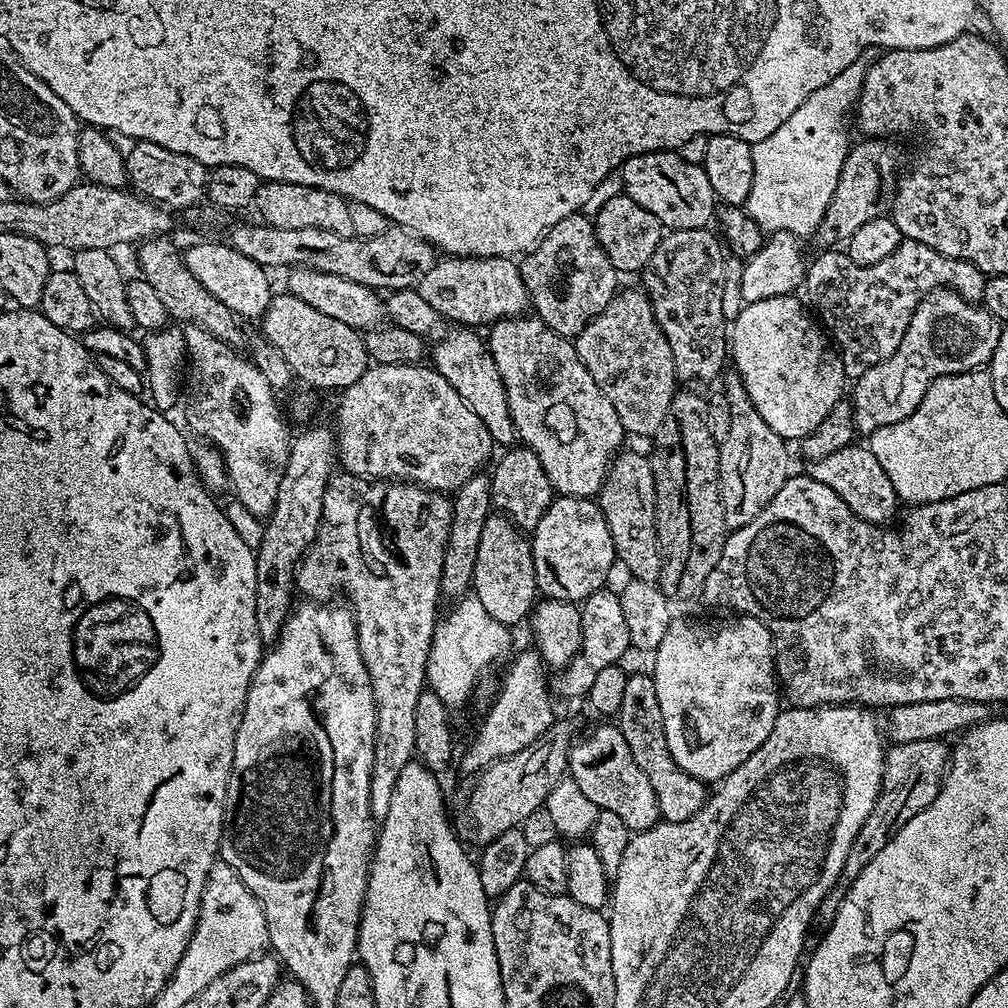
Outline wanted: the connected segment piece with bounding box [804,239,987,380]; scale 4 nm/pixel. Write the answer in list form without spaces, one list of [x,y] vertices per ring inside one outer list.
[[[903,239],[893,254],[868,268],[848,266],[845,251],[824,250],[824,253],[811,264],[809,270],[806,270],[804,289],[806,288],[811,302],[809,305],[814,310],[816,308],[819,314],[817,317],[835,344],[837,355],[843,363],[845,377],[857,380],[866,370],[880,364],[894,350],[898,350],[898,346],[901,345],[902,338],[905,337],[905,332],[910,326],[910,317],[926,294],[930,294],[935,288],[950,288],[963,300],[980,302],[984,299],[986,280],[985,273],[980,272],[968,260],[950,259],[934,250],[933,247],[926,246],[925,243]]]

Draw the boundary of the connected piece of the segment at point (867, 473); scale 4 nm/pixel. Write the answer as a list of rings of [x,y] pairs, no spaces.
[[[853,442],[834,450],[834,454],[826,454],[826,458],[811,461],[810,475],[822,482],[822,486],[830,486],[830,490],[834,490],[834,494],[838,494],[838,498],[842,498],[858,518],[875,525],[888,517],[898,497],[890,478],[886,478],[886,470],[878,466],[878,458],[874,458],[871,447],[859,448],[858,444]]]

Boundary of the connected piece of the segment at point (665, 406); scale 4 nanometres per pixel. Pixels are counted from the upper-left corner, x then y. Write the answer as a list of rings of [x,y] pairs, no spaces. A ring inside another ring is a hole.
[[[639,287],[617,291],[611,302],[602,309],[599,316],[595,316],[580,335],[575,337],[576,353],[586,366],[590,378],[610,398],[610,406],[618,410],[618,418],[622,422],[625,433],[636,436],[655,437],[658,426],[662,426],[662,418],[666,418],[666,410],[670,410],[670,402],[676,397],[678,379],[675,374],[675,360],[671,354],[670,344],[664,337],[655,320],[651,299]]]

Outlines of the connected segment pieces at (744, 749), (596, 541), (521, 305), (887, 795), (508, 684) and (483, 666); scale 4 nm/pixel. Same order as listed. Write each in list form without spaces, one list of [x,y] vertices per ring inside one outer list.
[[[736,614],[733,617],[733,620],[724,620],[721,624],[714,625],[713,628],[707,628],[704,624],[695,624],[692,620],[673,619],[672,625],[666,630],[666,636],[662,638],[662,642],[657,646],[654,653],[654,659],[656,659],[654,679],[656,681],[658,720],[659,723],[664,725],[668,749],[674,758],[674,762],[682,771],[705,782],[711,782],[711,780],[719,782],[730,775],[742,762],[746,762],[746,758],[750,758],[750,754],[754,754],[754,750],[758,750],[758,746],[762,746],[762,742],[766,742],[770,730],[774,730],[774,722],[777,716],[782,711],[782,705],[780,705],[780,700],[782,704],[782,696],[778,691],[778,677],[770,630],[763,622],[753,616]]]
[[[557,495],[546,510],[546,514],[542,514],[530,542],[536,586],[549,600],[583,602],[590,594],[601,591],[607,585],[604,583],[612,572],[612,564],[617,563],[614,542],[610,538],[610,526],[606,526],[606,518],[600,505],[592,498]]]
[[[507,256],[437,259],[430,274],[421,278],[418,291],[440,317],[453,320],[456,326],[491,326],[501,320],[523,317],[530,308],[520,264]]]
[[[927,740],[926,742],[892,744],[887,749],[884,757],[884,773],[880,779],[880,797],[874,802],[870,814],[862,822],[862,826],[850,846],[848,857],[844,862],[844,868],[840,871],[841,881],[851,882],[856,880],[858,874],[862,874],[864,867],[874,858],[874,854],[878,854],[878,850],[882,850],[882,846],[886,846],[886,842],[892,839],[892,835],[903,824],[910,822],[910,818],[914,818],[914,814],[926,810],[926,806],[930,806],[930,802],[934,802],[934,798],[940,792],[940,786],[944,782],[945,771],[950,763],[950,748],[949,745],[946,745],[947,743],[938,740]]]
[[[535,650],[520,652],[513,658],[512,665],[504,672],[504,681],[500,684],[500,693],[497,694],[492,709],[485,714],[476,737],[469,742],[468,749],[460,760],[462,771],[479,773],[492,764],[497,764],[499,760],[509,759],[523,748],[531,748],[541,736],[547,734],[554,723],[554,717],[553,697],[550,695],[549,681],[548,684],[544,681],[544,672],[546,673],[544,659]]]
[[[474,594],[463,597],[436,625],[428,655],[427,685],[449,709],[460,708],[472,696],[480,675],[512,644],[509,625],[486,614],[486,608]]]

